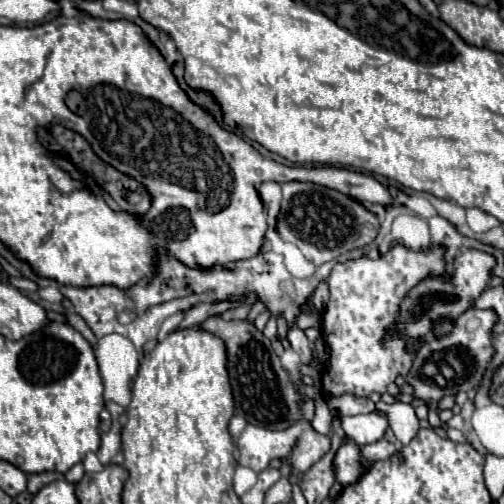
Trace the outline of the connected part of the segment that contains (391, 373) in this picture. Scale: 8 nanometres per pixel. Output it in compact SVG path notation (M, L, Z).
M399 244L377 260L365 256L361 260L335 264L329 278L331 298L323 314L323 332L329 332L325 334L325 342L331 352L329 364L323 372L323 394L383 394L387 384L391 384L399 374L405 376L409 372L415 354L409 354L405 350L407 340L391 338L383 342L385 330L395 326L399 304L409 288L413 288L427 276L439 276L441 272L445 272L443 252L443 248L413 252L411 248Z

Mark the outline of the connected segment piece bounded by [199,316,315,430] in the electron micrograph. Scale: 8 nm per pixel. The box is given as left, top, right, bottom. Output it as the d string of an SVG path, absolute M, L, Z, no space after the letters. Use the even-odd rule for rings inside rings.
M213 316L201 322L199 328L203 328L205 332L211 332L213 336L225 342L227 372L229 372L229 382L233 388L237 416L245 418L249 424L269 428L269 430L285 430L295 420L303 420L303 418L313 420L315 404L311 400L299 404L301 396L295 392L271 342L253 324L239 322L239 320L225 322L219 316Z

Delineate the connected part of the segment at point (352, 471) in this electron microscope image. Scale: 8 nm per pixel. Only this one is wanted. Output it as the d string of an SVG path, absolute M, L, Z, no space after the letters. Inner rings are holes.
M343 438L343 444L339 446L333 458L333 472L335 472L335 480L341 486L349 486L351 482L357 482L359 476L365 472L361 464L361 450L355 440Z

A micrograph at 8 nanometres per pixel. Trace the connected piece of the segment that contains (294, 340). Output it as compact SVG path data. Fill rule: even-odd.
M293 328L293 330L289 330L287 338L291 342L291 348L299 354L301 364L311 364L313 362L313 348L311 348L307 336L303 334L303 330L301 328Z

